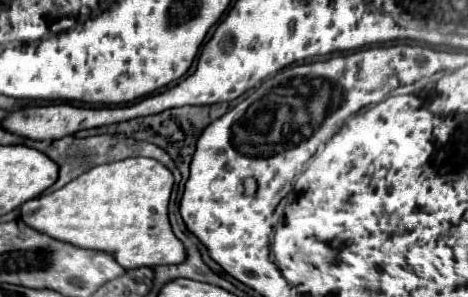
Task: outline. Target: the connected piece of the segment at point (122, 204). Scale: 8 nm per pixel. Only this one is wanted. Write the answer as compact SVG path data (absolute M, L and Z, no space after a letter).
M132 157L116 163L96 165L94 169L82 173L78 179L70 181L62 189L26 201L20 207L20 219L24 219L28 227L42 231L44 235L50 235L58 241L78 245L82 249L110 253L124 269L134 269L142 265L154 267L154 265L182 263L186 259L184 245L172 233L168 221L168 199L172 193L172 185L174 185L172 173L154 159Z

